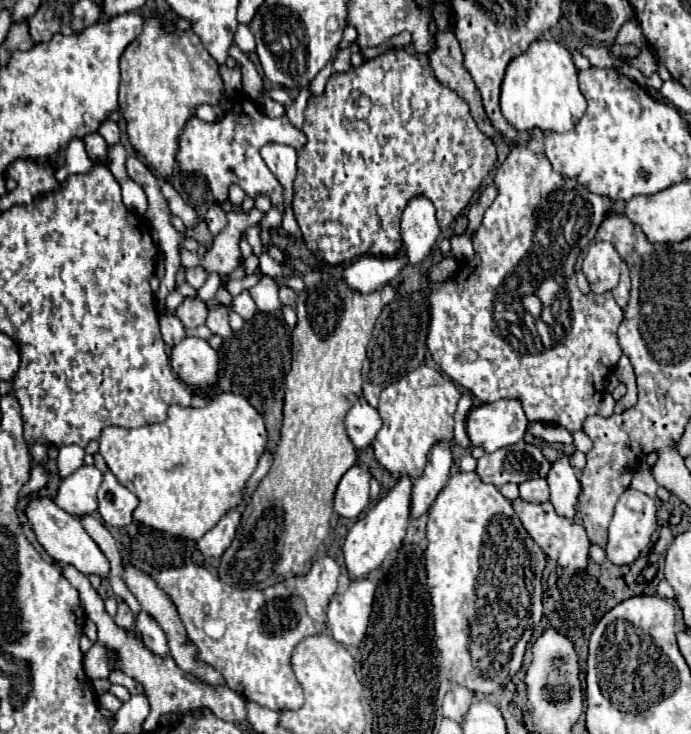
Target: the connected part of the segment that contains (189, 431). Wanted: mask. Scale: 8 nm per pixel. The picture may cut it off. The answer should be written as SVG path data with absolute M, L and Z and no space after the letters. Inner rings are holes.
M220 393L200 409L172 405L168 419L162 423L138 429L106 427L100 437L100 455L118 481L138 497L140 503L132 513L138 523L168 535L198 541L230 509L244 503L244 487L266 449L266 441L264 419L248 399L234 393Z

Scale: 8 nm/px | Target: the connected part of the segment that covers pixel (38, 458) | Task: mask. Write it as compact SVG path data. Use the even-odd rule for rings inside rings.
M40 443L29 445L29 451L33 461L36 463L46 463L48 461L47 447Z

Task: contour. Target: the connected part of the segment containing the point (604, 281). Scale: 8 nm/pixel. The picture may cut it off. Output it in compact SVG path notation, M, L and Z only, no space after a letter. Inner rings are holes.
M592 243L584 255L582 271L588 277L592 293L606 293L618 285L620 275L620 255L612 243Z

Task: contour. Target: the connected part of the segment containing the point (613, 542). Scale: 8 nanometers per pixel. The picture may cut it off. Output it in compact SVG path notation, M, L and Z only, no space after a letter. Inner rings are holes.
M626 489L616 505L614 519L610 523L610 537L606 545L606 555L614 565L630 565L632 561L638 559L640 549L646 549L650 545L650 537L658 527L658 515L656 515L656 499L636 491L636 489Z

